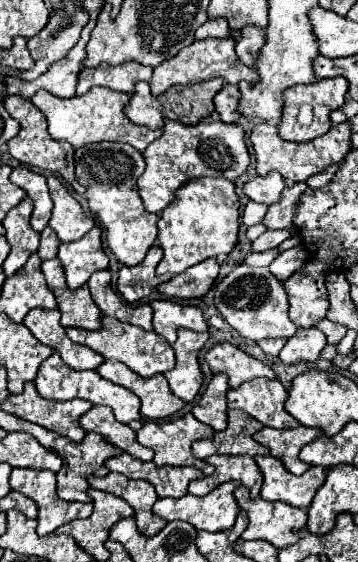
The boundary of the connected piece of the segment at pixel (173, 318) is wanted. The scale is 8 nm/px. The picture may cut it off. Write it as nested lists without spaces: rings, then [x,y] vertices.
[[[153,300],[153,328],[169,344],[175,344],[177,330],[189,328],[193,332],[207,332],[203,312],[191,304],[179,304],[171,300]]]

